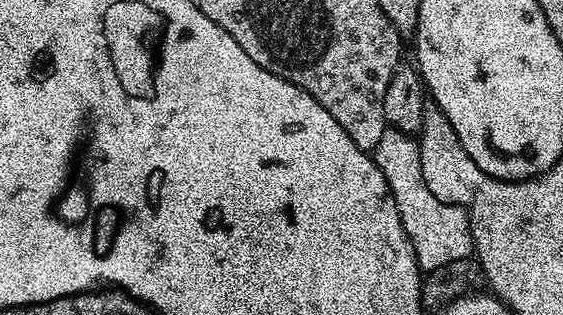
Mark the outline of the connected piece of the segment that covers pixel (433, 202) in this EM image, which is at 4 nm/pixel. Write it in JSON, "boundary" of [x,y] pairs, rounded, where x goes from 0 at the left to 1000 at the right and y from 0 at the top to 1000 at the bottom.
{"boundary":[[[684,403],[679,451],[671,451],[664,473],[664,505],[693,590],[693,616],[707,654],[725,765],[735,781],[748,867],[758,870],[778,857],[778,844],[833,822],[842,790],[829,657],[822,648],[789,648],[771,629],[764,603],[757,603],[757,578],[750,578],[744,454],[726,422]]]}

